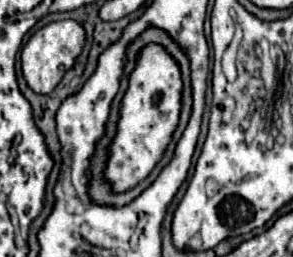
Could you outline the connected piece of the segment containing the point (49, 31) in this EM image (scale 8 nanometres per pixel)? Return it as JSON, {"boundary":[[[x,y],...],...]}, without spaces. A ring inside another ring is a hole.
{"boundary":[[[59,20],[39,28],[23,46],[21,52],[21,70],[29,84],[29,88],[37,94],[49,94],[61,82],[65,72],[69,72],[75,60],[81,56],[85,48],[85,28],[75,20]]]}

